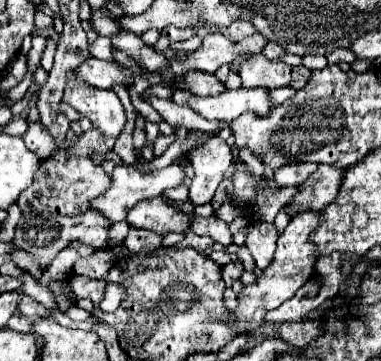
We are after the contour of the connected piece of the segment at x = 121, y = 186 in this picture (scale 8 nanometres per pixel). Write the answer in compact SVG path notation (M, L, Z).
M168 165L166 169L160 169L160 171L152 171L148 175L140 175L134 167L116 167L114 173L112 173L112 185L106 193L98 195L94 201L90 201L90 209L98 211L100 215L104 215L110 223L118 223L118 221L124 221L128 211L142 199L152 199L152 197L158 197L162 195L164 189L170 189L170 187L176 187L182 183L182 179L186 177L184 169L180 165Z

